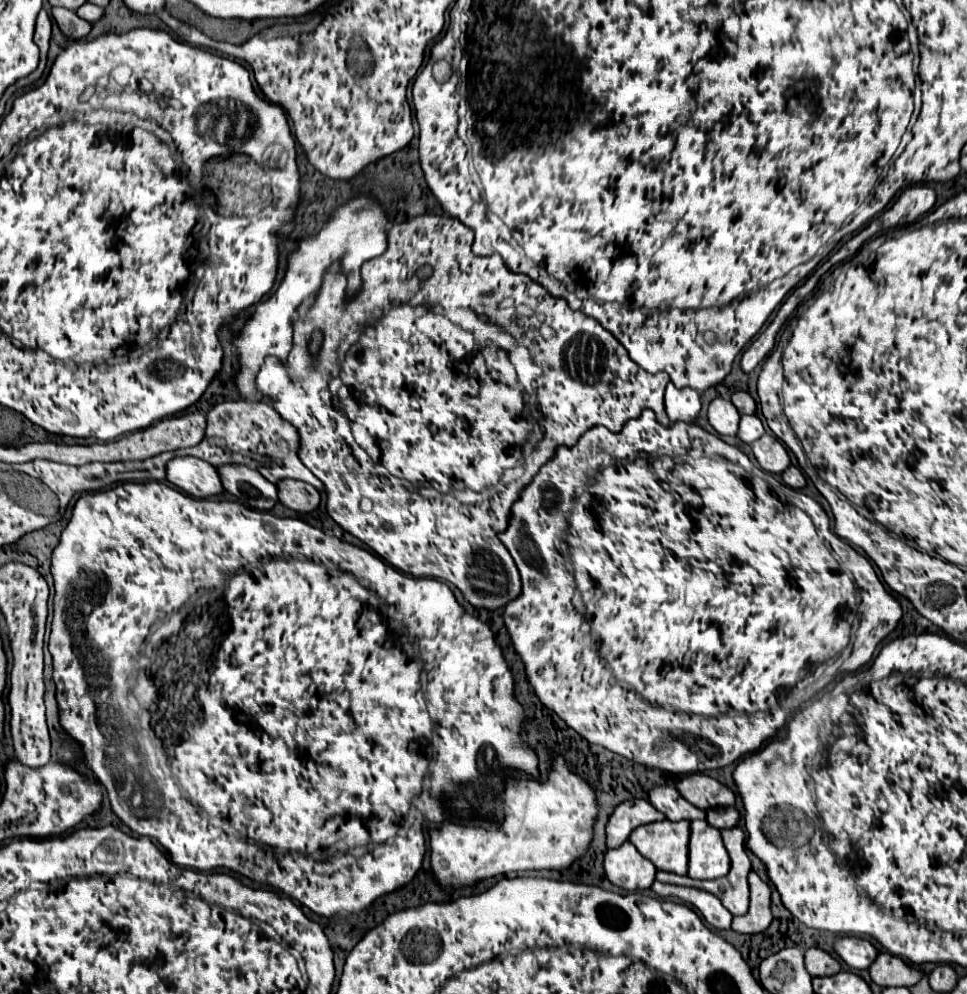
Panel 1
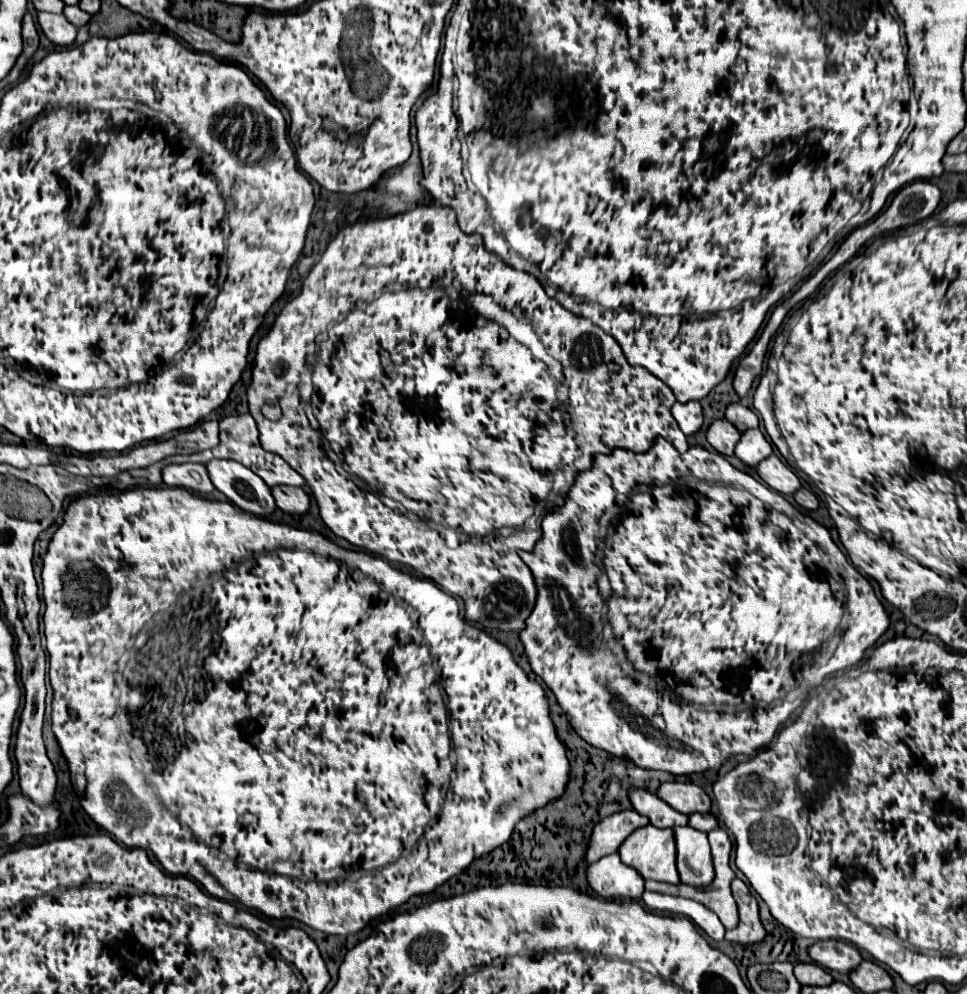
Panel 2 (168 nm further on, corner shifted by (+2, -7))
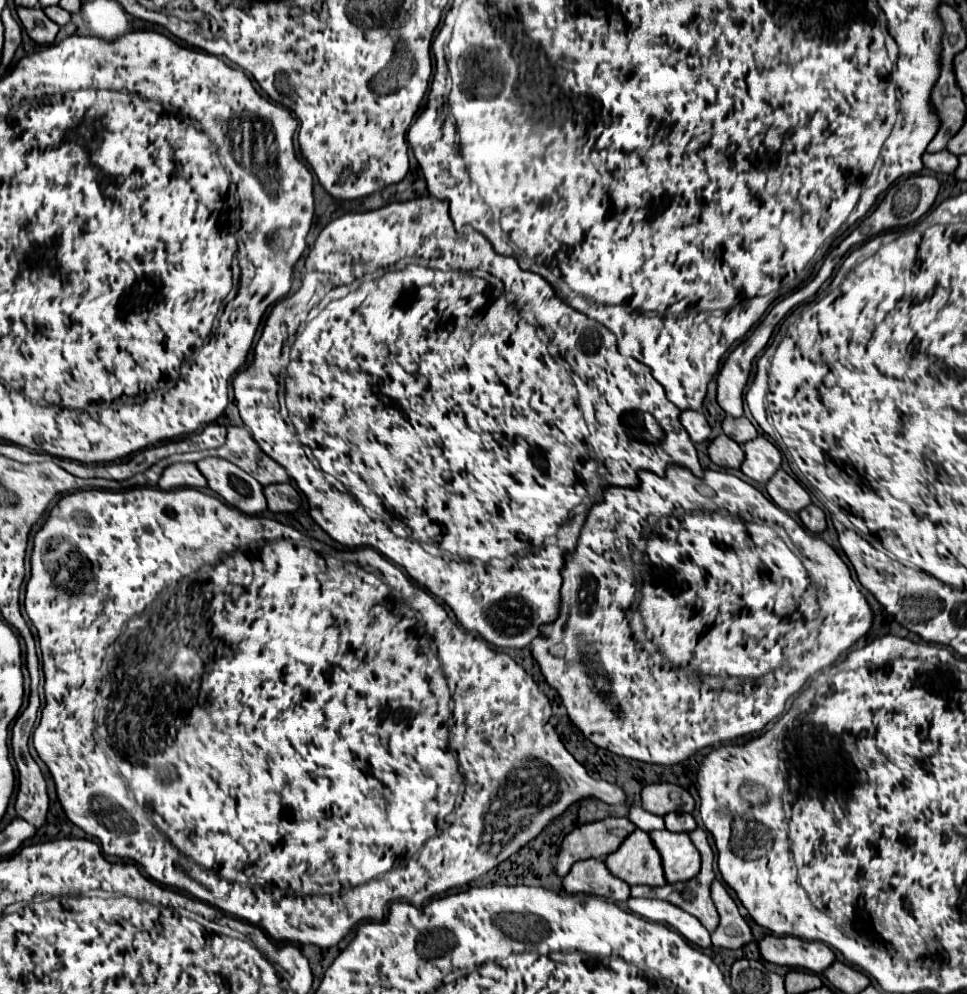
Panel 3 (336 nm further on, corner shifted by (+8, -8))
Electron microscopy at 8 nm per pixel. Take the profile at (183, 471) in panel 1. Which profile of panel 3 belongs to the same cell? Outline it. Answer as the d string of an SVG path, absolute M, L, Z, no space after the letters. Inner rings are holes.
M172 464L168 466L162 476L158 486L162 490L172 490L172 488L182 488L182 486L192 486L192 488L204 488L206 478L200 474L196 464Z

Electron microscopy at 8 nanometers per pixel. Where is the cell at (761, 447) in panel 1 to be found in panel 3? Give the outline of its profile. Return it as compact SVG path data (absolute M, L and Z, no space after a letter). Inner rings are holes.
M780 470L778 474L774 474L774 478L766 484L768 494L772 496L772 500L784 510L784 512L792 512L798 514L800 510L804 510L806 506L812 504L810 494L784 470Z

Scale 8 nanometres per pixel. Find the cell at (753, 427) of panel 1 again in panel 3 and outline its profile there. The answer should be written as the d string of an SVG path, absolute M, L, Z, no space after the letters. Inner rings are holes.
M758 436L750 440L750 444L744 444L746 460L742 464L742 472L752 478L754 482L766 484L782 466L782 452L774 442L770 442L764 436Z

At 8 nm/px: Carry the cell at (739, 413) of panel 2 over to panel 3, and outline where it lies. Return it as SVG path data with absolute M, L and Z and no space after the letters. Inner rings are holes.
M726 416L724 422L722 422L722 430L728 438L732 438L738 444L746 444L746 442L750 442L758 436L756 428L752 426L752 422L746 416L742 416L742 418Z

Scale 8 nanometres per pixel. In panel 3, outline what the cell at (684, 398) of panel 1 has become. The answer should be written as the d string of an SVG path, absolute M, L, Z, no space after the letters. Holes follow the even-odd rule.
M684 410L680 420L682 420L682 426L688 430L688 434L690 434L690 438L694 442L706 442L706 440L712 438L712 430L710 430L704 414L700 414L700 412L686 412Z

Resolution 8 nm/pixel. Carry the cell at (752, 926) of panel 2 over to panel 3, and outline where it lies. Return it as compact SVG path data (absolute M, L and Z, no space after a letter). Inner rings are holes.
M718 880L712 882L710 896L720 916L720 924L712 932L712 944L718 948L730 948L730 950L736 950L748 944L752 940L750 926L740 916L736 902L730 898L726 888Z

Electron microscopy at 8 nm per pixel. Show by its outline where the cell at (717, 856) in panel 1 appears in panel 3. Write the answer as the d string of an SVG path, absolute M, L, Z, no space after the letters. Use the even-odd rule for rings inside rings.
M656 830L648 834L654 848L660 852L664 876L670 884L690 880L698 874L700 856L694 844L690 844L688 834L674 834L666 830Z

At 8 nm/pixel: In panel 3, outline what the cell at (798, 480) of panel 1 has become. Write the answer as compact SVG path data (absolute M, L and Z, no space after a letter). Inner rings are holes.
M808 506L808 508L804 508L800 514L800 520L802 520L802 524L810 530L810 532L814 532L814 534L820 534L820 532L824 532L826 530L826 516L824 516L824 512L818 508L818 506Z

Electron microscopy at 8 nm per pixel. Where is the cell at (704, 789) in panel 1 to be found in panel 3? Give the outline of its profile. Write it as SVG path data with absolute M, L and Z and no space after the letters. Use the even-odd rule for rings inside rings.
M648 784L640 792L642 808L650 814L664 816L668 812L692 812L694 810L694 798L688 790L684 790L678 784Z

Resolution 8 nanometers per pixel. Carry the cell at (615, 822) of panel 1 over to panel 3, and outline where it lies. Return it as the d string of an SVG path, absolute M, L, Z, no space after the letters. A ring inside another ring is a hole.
M604 818L600 822L574 828L560 844L556 874L562 878L578 860L602 858L612 854L632 832L634 824L630 824L628 818Z

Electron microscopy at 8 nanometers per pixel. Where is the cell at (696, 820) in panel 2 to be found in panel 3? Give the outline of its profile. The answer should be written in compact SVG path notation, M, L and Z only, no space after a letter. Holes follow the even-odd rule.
M670 812L664 816L664 826L670 832L690 832L696 828L696 822L692 818L692 814L678 814L678 812Z

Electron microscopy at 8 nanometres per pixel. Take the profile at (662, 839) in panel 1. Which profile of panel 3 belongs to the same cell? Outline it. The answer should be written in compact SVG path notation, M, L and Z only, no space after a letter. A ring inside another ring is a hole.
M634 830L622 846L604 858L606 868L630 886L662 886L666 884L658 850L650 836L642 830Z

